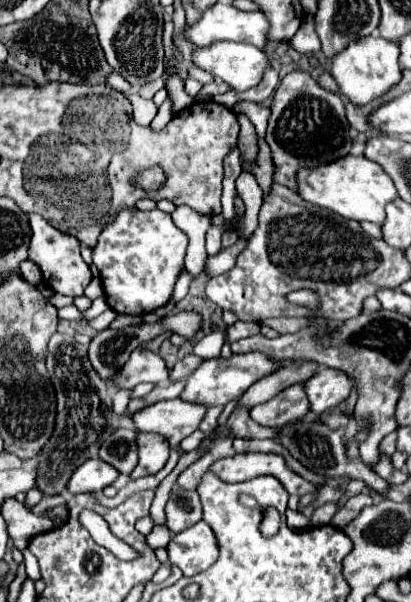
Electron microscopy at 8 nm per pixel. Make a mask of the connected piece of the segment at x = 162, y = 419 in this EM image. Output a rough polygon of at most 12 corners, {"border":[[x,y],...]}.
{"border":[[171,399],[137,411],[137,431],[177,447],[207,409]]}

